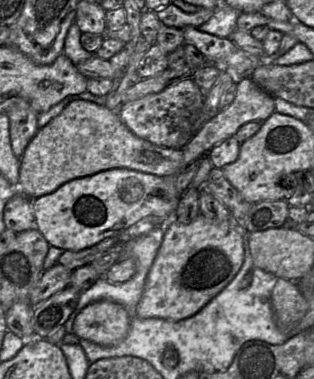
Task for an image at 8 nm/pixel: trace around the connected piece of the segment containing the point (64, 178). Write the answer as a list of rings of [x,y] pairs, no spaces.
[[[74,100],[53,118],[45,127],[38,130],[28,144],[20,161],[19,184],[16,193],[21,192],[29,199],[55,191],[64,183],[75,178],[90,176],[113,168],[127,168],[157,176],[178,174],[184,169],[182,149],[156,146],[133,134],[121,121],[118,111],[86,100]]]

